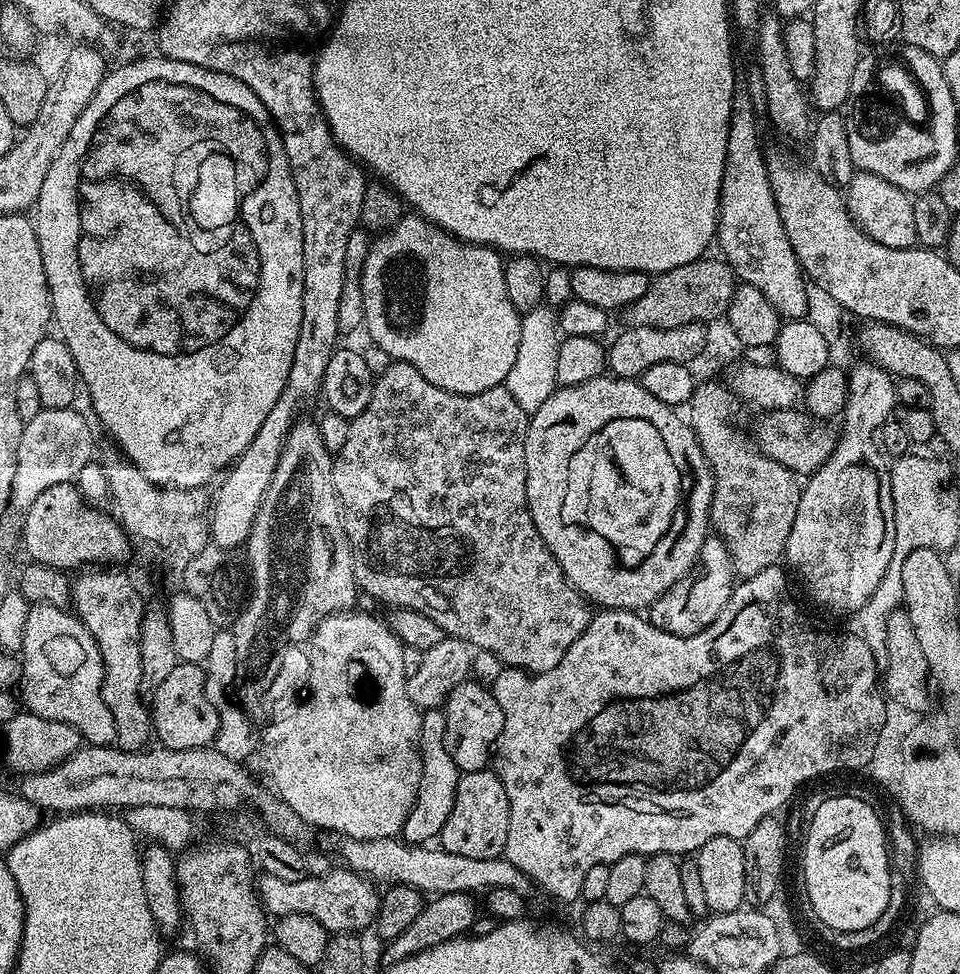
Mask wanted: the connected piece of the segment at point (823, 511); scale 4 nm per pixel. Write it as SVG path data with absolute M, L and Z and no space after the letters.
M865 364L866 366L856 366L849 371L848 375L848 400L844 404L842 413L842 421L844 425L838 428L838 439L833 452L830 454L828 461L817 469L815 473L807 477L806 483L803 485L800 501L798 502L798 514L794 514L794 526L790 530L790 538L784 547L784 556L786 557L787 567L800 575L802 583L808 587L808 592L817 600L818 603L826 606L832 612L848 612L855 614L862 606L866 606L866 602L870 598L870 594L874 594L874 589L878 587L878 582L882 582L882 574L886 574L886 570L890 566L890 558L894 554L894 506L892 505L892 491L890 490L890 464L880 453L880 448L876 445L876 431L893 416L898 408L896 399L895 379L891 373L882 371L880 367L873 364Z

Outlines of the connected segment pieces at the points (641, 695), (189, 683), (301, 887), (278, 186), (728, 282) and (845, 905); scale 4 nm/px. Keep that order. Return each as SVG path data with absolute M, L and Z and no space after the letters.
M771 564L758 574L741 579L733 587L726 606L722 606L722 614L718 614L706 630L693 636L664 632L636 610L606 608L593 615L584 633L566 650L554 670L533 674L523 668L505 666L490 686L504 715L502 734L496 739L494 749L494 771L502 786L506 786L506 798L510 802L510 830L506 834L503 859L518 866L537 889L541 888L556 900L576 902L580 900L586 873L593 866L613 864L626 854L645 858L657 852L695 854L710 838L719 836L743 841L762 818L779 813L779 808L795 794L799 784L839 768L851 770L855 765L864 767L873 763L872 755L884 728L886 701L878 683L878 661L859 634L835 636L832 632L816 632L815 626L808 624L799 606L792 601L787 575L780 564Z
M180 662L176 668L171 671L166 680L154 688L151 693L152 704L150 700L150 724L154 729L156 736L163 747L170 750L194 750L195 748L207 748L215 741L220 726L220 719L206 694L205 669L199 663Z
M343 866L333 867L325 876L307 876L298 882L282 882L282 878L261 875L258 895L265 913L276 918L286 914L313 916L330 934L360 934L363 928L371 929L375 925L376 915L380 913L381 893L377 885L367 876L360 876Z
M155 58L155 59L156 59L156 60L136 60L136 61L134 61L134 62L133 62L133 64L124 64L124 65L122 65L122 66L121 66L121 68L116 68L116 67L113 67L113 68L112 68L112 69L111 69L111 71L109 71L109 72L108 72L108 73L107 73L107 75L105 75L105 78L104 78L104 80L103 80L103 81L102 81L102 82L101 82L101 83L100 83L100 85L99 85L99 86L98 86L98 90L97 90L97 91L96 91L96 93L95 93L95 94L94 94L94 98L90 98L90 106L86 106L86 110L82 110L82 114L81 114L81 115L80 115L80 117L79 117L79 118L78 118L78 122L74 122L74 130L70 130L70 138L66 138L66 142L65 142L65 143L64 143L64 145L63 145L63 146L62 146L62 150L61 150L61 151L60 151L60 153L58 153L58 155L56 155L56 157L55 157L55 158L54 158L54 162L53 162L53 163L52 163L52 165L51 165L51 166L50 166L50 170L49 170L49 171L48 171L48 173L47 173L47 174L46 174L46 182L42 182L42 190L41 190L41 191L40 191L40 196L39 196L39 197L38 197L38 199L36 199L36 203L35 203L35 205L34 205L34 213L35 213L35 212L36 212L36 216L35 216L35 215L34 215L34 227L35 227L35 229L36 229L36 237L37 237L37 238L38 238L38 246L39 246L39 247L40 247L40 249L41 249L41 250L42 250L42 266L43 266L43 267L44 267L44 269L45 269L45 270L46 270L46 282L47 282L47 283L48 283L48 292L49 292L49 293L50 293L50 295L52 295L52 318L53 318L53 321L54 321L54 324L55 324L55 327L57 327L57 326L58 326L58 327L60 327L60 332L59 332L59 331L58 331L58 336L59 336L59 339L61 339L61 340L63 340L63 342L64 342L64 345L66 345L66 347L67 347L67 348L68 348L68 349L69 349L69 350L70 350L70 354L71 354L71 355L72 355L72 357L73 357L73 358L74 358L74 362L75 362L75 363L76 363L76 375L77 375L77 377L78 377L78 380L79 380L79 383L80 383L80 384L81 384L81 385L83 385L83 387L84 387L84 384L85 384L85 386L86 386L86 387L88 387L88 396L89 396L89 398L90 398L90 399L92 399L92 408L93 408L93 410L94 410L94 411L96 411L96 416L97 416L97 418L98 418L98 419L100 419L100 420L101 420L101 422L102 422L102 423L104 423L104 424L105 424L105 426L106 426L106 427L108 427L108 432L109 432L109 434L110 434L110 435L112 435L112 436L113 436L113 438L114 438L114 439L116 439L116 444L117 444L117 445L116 445L116 444L115 444L115 447L116 447L116 448L117 448L117 449L119 449L119 451L120 451L120 452L121 452L121 453L123 453L123 455L125 455L125 456L127 456L127 457L128 457L128 461L130 461L130 462L131 462L131 463L132 463L132 464L133 464L133 465L134 465L134 466L138 466L138 470L142 470L142 474L146 474L146 478L147 478L147 479L148 479L148 480L149 480L149 481L150 481L150 482L154 482L154 483L155 483L155 484L158 484L158 485L161 485L161 486L167 486L167 487L169 487L169 488L183 488L183 489L185 489L185 490L197 490L197 489L196 489L196 488L200 488L200 487L202 487L202 486L203 486L203 484L208 484L208 483L210 483L210 482L211 482L211 480L212 480L212 479L214 479L214 478L215 478L215 476L216 476L216 475L217 475L217 476L216 476L216 478L215 478L215 480L216 480L216 479L217 479L217 477L219 477L219 476L220 476L220 475L221 475L221 473L223 473L223 472L224 472L224 471L225 471L225 469L227 469L227 468L228 468L228 467L229 467L229 466L231 466L231 465L233 465L233 464L234 464L234 463L236 463L236 461L237 461L237 460L238 460L238 459L239 459L239 457L240 457L240 456L241 456L241 455L243 455L243 454L244 454L244 452L245 452L245 451L246 451L246 449L247 449L247 447L248 447L248 446L250 446L250 444L251 444L251 443L252 443L252 441L254 441L254 440L255 440L255 435L256 435L256 434L258 434L258 430L261 430L261 428L262 428L262 424L263 424L263 422L264 422L264 421L265 421L265 419L266 419L266 416L267 416L267 415L268 415L268 414L270 414L270 410L273 410L273 409L274 409L274 404L275 404L275 403L276 403L276 402L278 402L278 398L279 398L279 396L280 396L280 395L281 395L281 394L282 394L282 392L283 392L283 390L284 390L284 387L286 387L286 386L287 386L287 384L288 384L288 375L289 375L289 374L290 374L290 366L291 366L291 365L292 365L292 363L293 363L293 362L294 362L294 350L295 350L295 349L296 349L296 347L297 347L297 346L298 346L298 326L302 326L302 282L303 282L303 281L304 281L304 263L303 263L303 262L302 262L302 210L301 210L301 209L300 209L300 207L299 207L299 206L298 206L298 190L297 190L297 189L296 189L296 187L295 187L295 186L294 186L294 178L293 178L293 177L292 177L292 171L291 171L291 170L290 170L290 166L289 166L289 165L288 165L288 156L287 156L287 154L286 154L286 153L285 153L285 152L284 152L284 144L283 144L283 143L282 143L282 142L281 142L281 141L280 141L280 134L279 134L279 132L277 132L277 131L276 131L276 125L275 125L275 124L273 124L273 122L272 122L272 116L271 116L271 115L270 115L270 113L269 113L269 112L268 112L268 111L267 111L267 110L266 110L266 106L262 106L262 102L261 102L261 101L260 101L260 100L259 100L259 98L257 98L257 97L256 97L256 95L255 95L255 94L254 94L254 90L250 90L250 86L246 86L246 85L245 85L245 84L243 84L243 83L242 83L242 82L238 82L238 78L230 78L230 77L229 77L229 76L227 76L227 75L226 75L226 74L222 74L222 73L221 73L221 72L212 72L212 71L210 71L210 69L208 69L208 68L203 68L203 67L202 67L202 66L194 66L194 65L193 65L193 64L191 64L191 63L190 63L190 62L178 62L178 61L177 61L177 60L170 60L170 59L167 59L167 58Z
M708 259L686 262L686 266L653 275L649 279L646 294L642 294L642 298L638 298L638 302L634 302L629 308L623 309L623 323L629 328L670 330L674 326L687 324L707 325L708 320L716 320L719 316L721 319L728 311L738 279L723 259Z
M832 796L824 800L812 812L812 821L808 824L808 837L804 840L804 883L802 888L808 893L810 905L818 918L835 931L856 931L870 926L872 923L881 923L882 917L889 911L891 890L891 866L889 864L888 840L884 836L884 827L875 810L868 805L867 799L859 800L856 796Z

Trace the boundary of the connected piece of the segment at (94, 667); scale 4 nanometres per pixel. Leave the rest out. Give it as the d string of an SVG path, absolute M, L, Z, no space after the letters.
M33 603L26 614L26 634L19 655L22 657L22 704L27 711L38 718L74 726L81 741L93 748L115 745L114 714L106 710L102 698L102 654L75 611L59 604Z

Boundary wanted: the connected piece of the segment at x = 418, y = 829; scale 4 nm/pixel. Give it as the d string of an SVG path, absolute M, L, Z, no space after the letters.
M426 708L420 714L420 785L410 814L406 814L402 839L406 844L431 845L446 826L450 810L454 810L454 794L461 778L460 769L454 766L454 758L446 750L446 718L440 708Z

